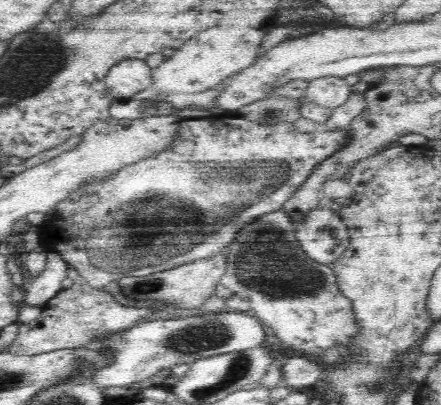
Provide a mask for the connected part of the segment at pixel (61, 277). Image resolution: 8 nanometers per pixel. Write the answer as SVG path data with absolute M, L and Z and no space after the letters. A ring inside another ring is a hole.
M49 253L48 257L45 269L32 282L31 295L39 300L55 296L65 289L62 283L69 276L69 265L57 253Z

